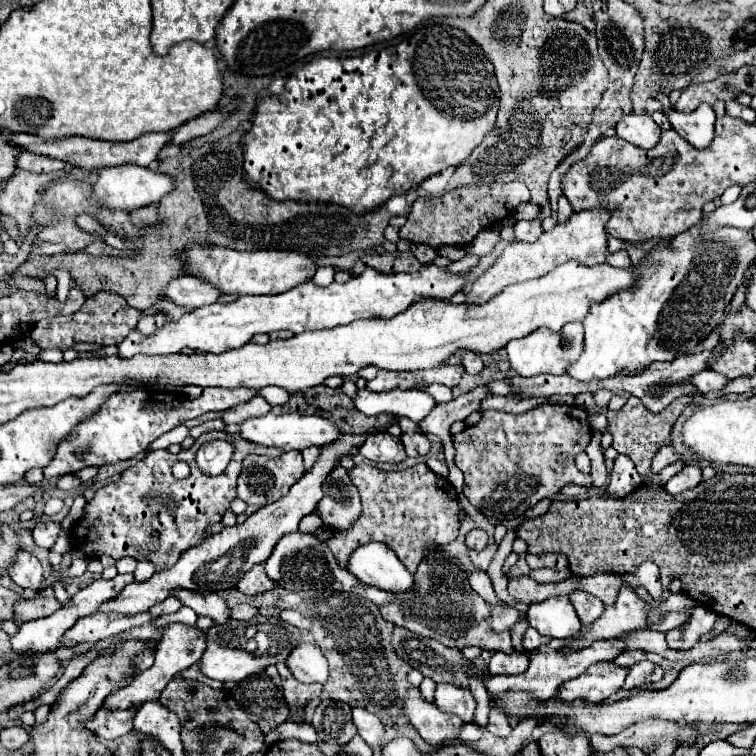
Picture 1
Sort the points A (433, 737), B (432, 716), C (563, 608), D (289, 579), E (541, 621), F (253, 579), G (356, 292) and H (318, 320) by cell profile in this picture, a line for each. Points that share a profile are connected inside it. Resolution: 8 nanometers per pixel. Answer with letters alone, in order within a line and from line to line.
A B
C E
D
F
G H

